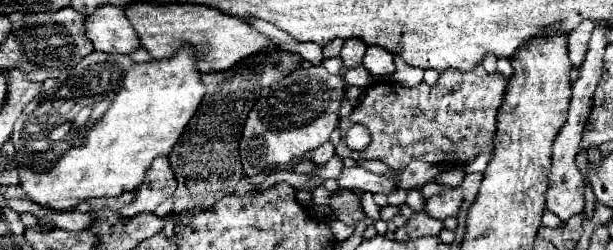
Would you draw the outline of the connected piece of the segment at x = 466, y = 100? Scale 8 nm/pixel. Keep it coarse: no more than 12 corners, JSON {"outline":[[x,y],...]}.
{"outline":[[445,70],[377,82],[343,118],[337,156],[465,166],[493,152],[507,78]]}

